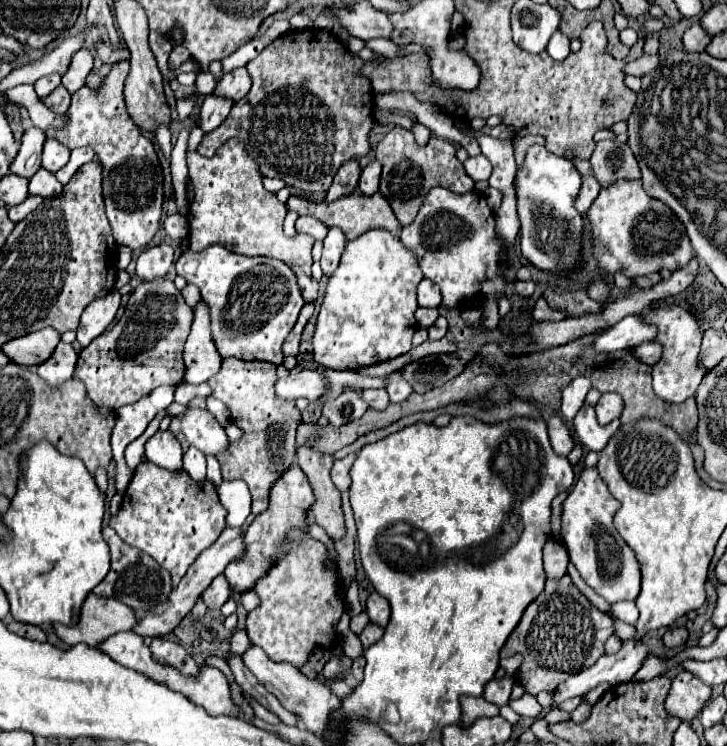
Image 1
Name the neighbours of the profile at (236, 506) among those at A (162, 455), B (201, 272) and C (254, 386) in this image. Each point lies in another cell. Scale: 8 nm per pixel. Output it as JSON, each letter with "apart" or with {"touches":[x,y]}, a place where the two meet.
{"A":"apart","B":"apart","C":{"touches":[247,489]}}

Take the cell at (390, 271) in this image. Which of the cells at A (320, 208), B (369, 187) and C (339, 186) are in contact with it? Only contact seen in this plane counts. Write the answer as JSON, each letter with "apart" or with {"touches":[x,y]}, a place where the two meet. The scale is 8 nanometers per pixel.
{"A":{"touches":[374,229]},"B":"apart","C":"apart"}

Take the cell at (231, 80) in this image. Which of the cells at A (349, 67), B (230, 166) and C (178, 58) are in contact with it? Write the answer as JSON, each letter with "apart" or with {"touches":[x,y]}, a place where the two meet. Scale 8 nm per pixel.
{"A":{"touches":[250,85]},"B":"apart","C":"apart"}

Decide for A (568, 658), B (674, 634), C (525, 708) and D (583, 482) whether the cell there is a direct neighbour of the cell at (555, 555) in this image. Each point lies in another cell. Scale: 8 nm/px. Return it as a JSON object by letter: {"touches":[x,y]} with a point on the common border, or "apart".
{"A":{"touches":[556,579]},"B":"apart","C":"apart","D":{"touches":[566,548]}}

